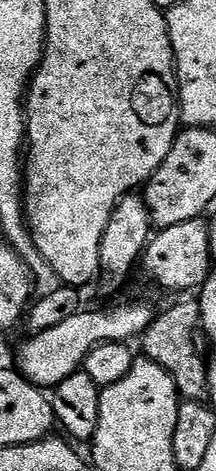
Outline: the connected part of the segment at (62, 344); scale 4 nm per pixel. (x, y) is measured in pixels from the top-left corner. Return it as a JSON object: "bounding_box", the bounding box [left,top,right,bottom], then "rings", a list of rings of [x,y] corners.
{"bounding_box":[18,303,153,389],"rings":[[[124,303],[109,311],[81,310],[79,315],[70,317],[45,331],[37,331],[20,347],[18,370],[30,383],[41,389],[55,388],[66,377],[84,366],[84,359],[92,350],[103,343],[122,343],[143,336],[144,330],[152,324],[153,308],[144,303]]]}

